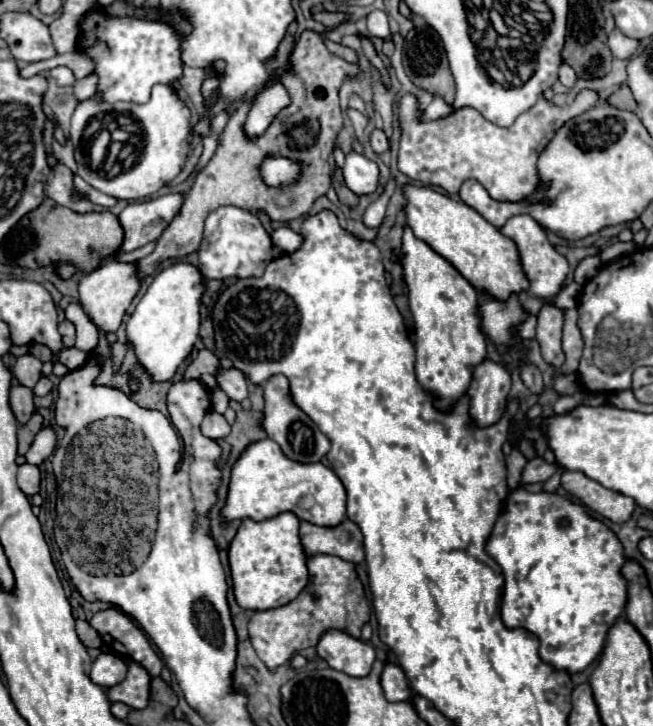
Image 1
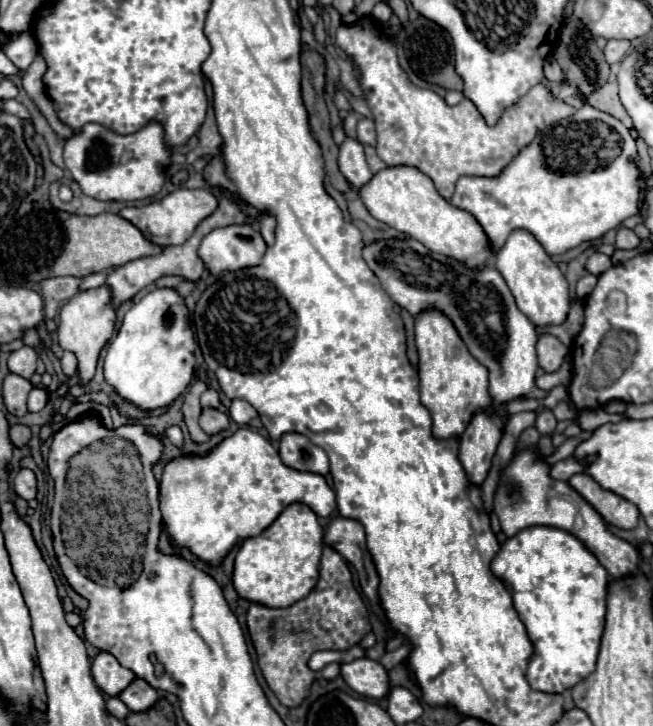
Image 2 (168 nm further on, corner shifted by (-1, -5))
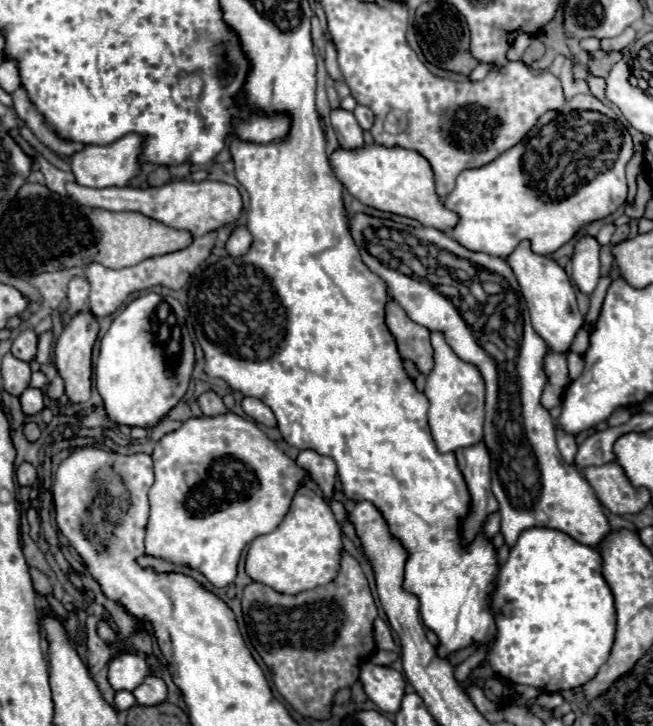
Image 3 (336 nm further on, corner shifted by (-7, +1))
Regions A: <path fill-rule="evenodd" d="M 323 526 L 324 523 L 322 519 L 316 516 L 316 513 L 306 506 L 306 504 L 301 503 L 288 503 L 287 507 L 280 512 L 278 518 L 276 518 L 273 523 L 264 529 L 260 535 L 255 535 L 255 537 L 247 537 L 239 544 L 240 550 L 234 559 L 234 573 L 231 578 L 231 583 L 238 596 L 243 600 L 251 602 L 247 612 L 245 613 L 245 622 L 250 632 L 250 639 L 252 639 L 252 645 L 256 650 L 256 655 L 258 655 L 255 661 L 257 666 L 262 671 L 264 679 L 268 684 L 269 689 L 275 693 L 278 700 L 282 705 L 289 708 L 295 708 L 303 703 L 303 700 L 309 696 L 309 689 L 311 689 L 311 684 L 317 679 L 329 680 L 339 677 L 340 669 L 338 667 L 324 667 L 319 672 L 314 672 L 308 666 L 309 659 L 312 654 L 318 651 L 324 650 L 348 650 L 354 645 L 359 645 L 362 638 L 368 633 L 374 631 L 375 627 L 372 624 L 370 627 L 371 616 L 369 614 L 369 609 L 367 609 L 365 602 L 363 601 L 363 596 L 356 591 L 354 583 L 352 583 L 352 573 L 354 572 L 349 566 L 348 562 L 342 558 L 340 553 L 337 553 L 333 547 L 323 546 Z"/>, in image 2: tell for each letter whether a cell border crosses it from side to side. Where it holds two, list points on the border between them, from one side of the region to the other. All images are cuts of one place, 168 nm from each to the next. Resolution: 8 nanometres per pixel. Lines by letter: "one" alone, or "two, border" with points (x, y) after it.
A: two, border (323, 546), (318, 563), (318, 577), (307, 595), (283, 608), (251, 603)

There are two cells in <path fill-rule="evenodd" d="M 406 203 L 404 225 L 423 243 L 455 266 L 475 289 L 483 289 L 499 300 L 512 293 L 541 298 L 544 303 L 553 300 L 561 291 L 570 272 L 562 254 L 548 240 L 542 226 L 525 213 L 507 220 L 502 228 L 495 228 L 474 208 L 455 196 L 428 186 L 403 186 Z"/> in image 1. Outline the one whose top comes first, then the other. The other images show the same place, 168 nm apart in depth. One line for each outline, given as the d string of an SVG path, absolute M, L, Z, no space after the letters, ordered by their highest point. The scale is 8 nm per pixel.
M403 186L406 203L404 225L423 243L455 266L475 289L483 289L499 300L512 293L528 290L528 281L519 263L517 245L501 233L501 229L485 220L474 208L455 196L428 186Z
M525 213L509 218L500 229L505 237L511 238L517 245L519 263L528 281L528 290L524 290L522 294L531 298L541 298L544 303L553 300L563 288L570 266L565 256L559 254L556 247L550 244L545 229Z

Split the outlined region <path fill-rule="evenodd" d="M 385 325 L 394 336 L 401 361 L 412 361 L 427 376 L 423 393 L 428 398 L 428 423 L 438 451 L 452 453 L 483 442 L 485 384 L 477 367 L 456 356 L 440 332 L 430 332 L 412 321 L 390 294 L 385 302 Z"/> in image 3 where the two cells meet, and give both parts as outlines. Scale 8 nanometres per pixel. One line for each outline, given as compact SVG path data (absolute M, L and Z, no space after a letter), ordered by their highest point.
M390 294L385 302L385 325L394 336L401 361L412 361L420 374L428 376L434 367L431 332L412 321Z
M431 332L431 345L434 348L434 367L426 378L423 393L428 398L428 423L435 445L440 453L452 453L460 448L477 445L483 442L485 421L485 384L480 371L456 356L440 332Z

